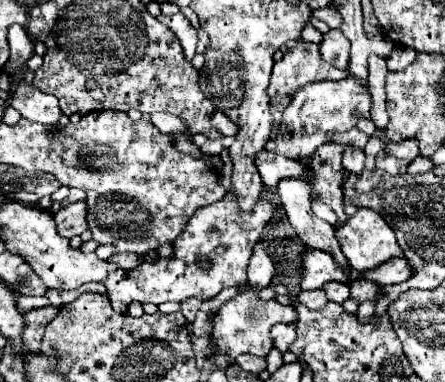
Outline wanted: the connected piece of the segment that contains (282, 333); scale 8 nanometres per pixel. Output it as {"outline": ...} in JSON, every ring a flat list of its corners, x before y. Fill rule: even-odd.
{"outline":[[276,324,272,328,272,338,274,338,274,346,284,354,290,352,290,344,294,344,296,340,296,330,294,324]]}

